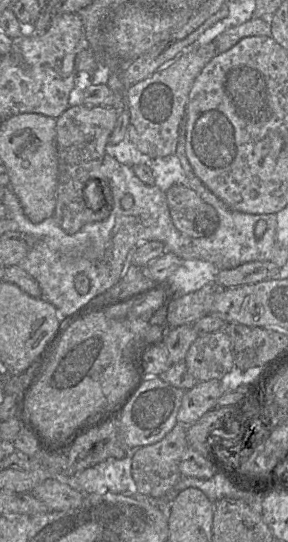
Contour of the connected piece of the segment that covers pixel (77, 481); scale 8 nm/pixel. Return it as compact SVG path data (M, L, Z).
M132 450L122 459L108 458L72 476L71 482L84 494L122 494L135 490L131 466Z

